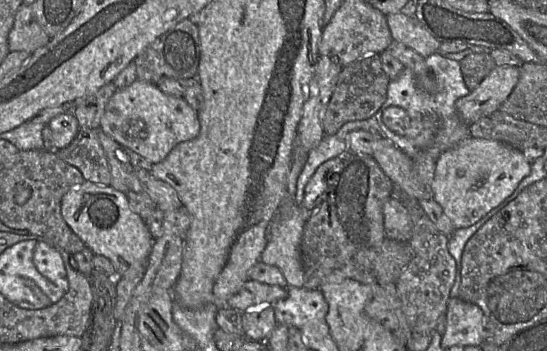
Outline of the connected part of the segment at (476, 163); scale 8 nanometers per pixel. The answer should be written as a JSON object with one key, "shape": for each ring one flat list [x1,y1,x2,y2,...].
{"shape":[[471,136,438,157,432,196,456,229,466,228,509,197,529,175,530,168,522,151,497,140]]}

